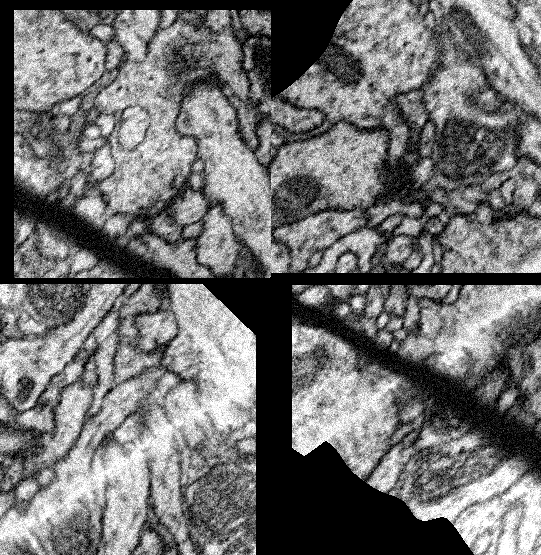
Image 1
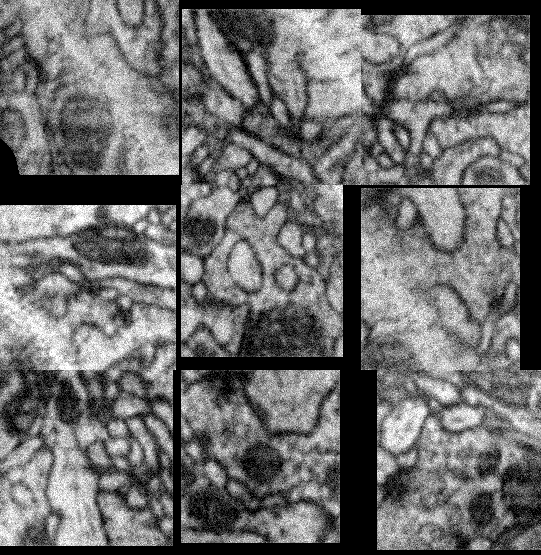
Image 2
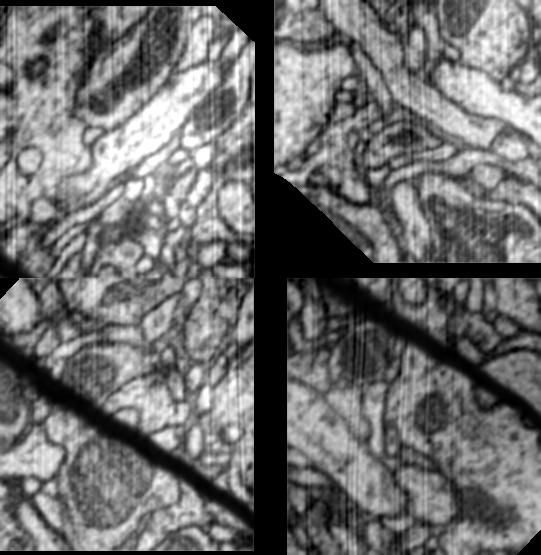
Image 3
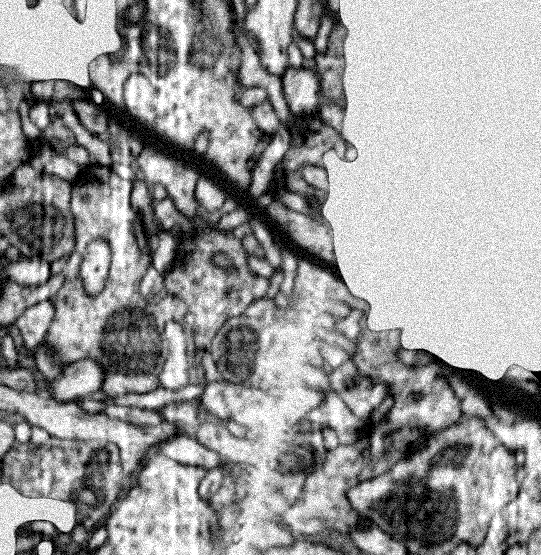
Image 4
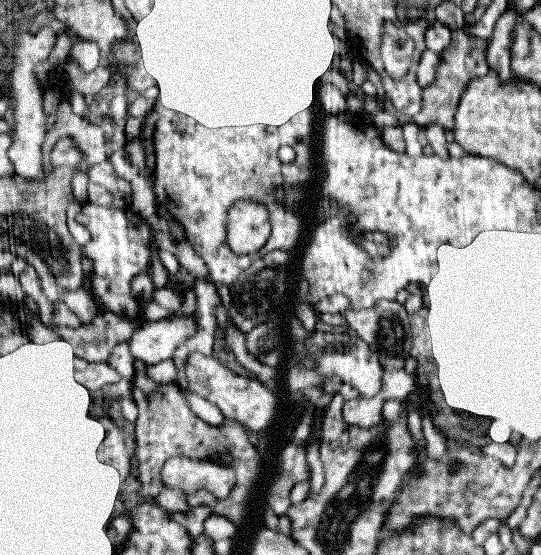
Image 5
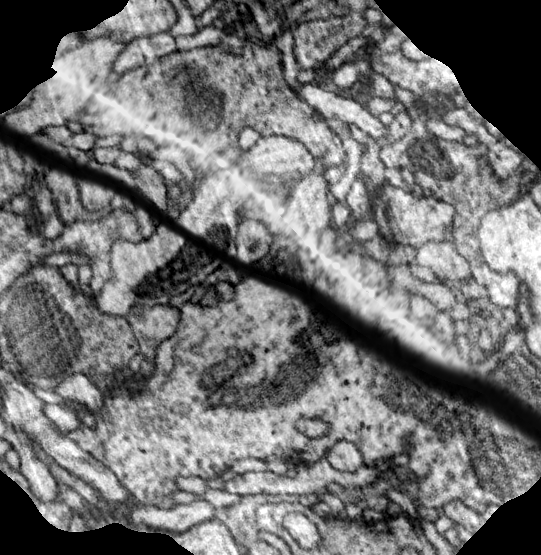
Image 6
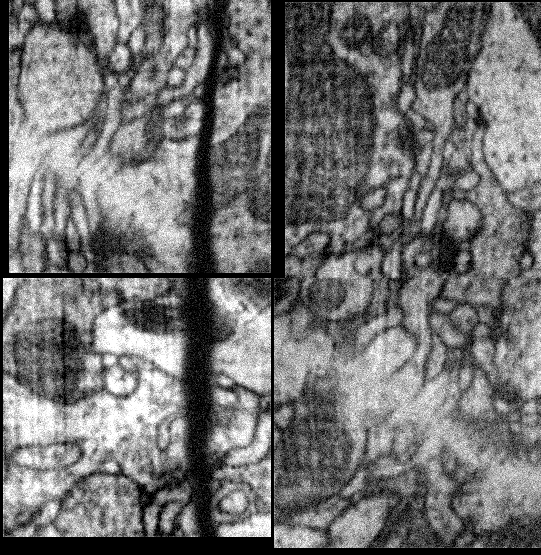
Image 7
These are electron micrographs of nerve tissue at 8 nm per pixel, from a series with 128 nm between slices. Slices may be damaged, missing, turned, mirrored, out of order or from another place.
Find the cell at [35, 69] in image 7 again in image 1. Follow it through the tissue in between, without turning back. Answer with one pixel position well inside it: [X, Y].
[344, 167]

